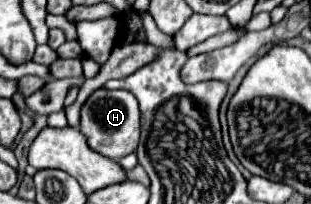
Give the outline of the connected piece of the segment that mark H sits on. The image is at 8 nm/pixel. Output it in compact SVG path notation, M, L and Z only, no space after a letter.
M95 90L81 108L81 134L87 138L91 150L111 160L119 160L131 152L135 152L139 144L139 106L137 98L125 90Z

